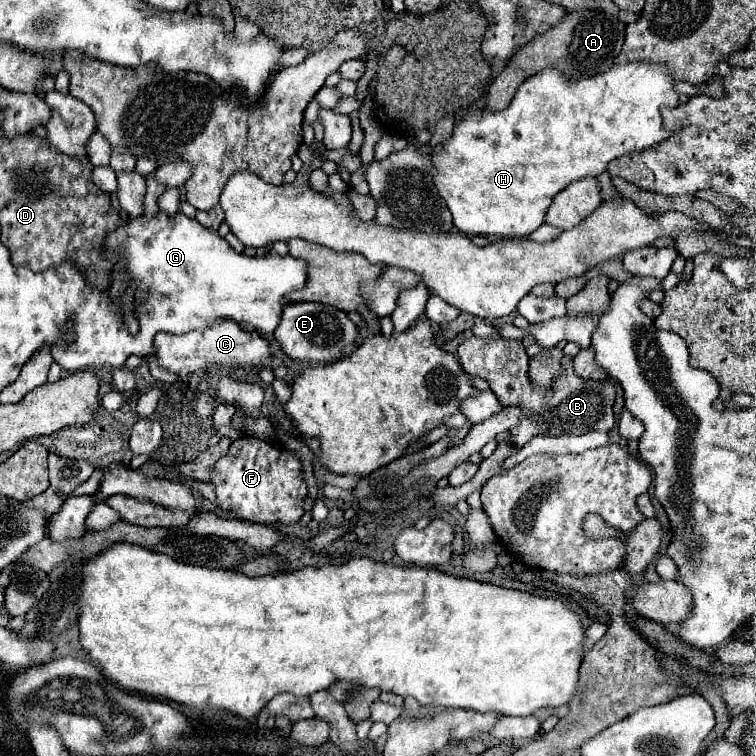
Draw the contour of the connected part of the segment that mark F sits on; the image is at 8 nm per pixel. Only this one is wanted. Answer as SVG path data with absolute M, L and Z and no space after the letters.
M240 436L230 444L226 456L222 456L210 476L218 506L234 518L260 522L260 524L294 524L304 514L304 498L308 486L302 476L300 458L274 442L258 440L254 436Z

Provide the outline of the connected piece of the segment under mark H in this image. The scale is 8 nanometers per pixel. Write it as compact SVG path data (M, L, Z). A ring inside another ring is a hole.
M654 62L618 64L578 82L566 80L558 70L542 70L520 84L506 110L476 110L468 114L454 126L454 134L444 148L432 154L434 182L454 216L456 228L464 234L498 234L510 238L534 232L544 224L544 214L552 198L568 184L584 176L600 176L610 160L650 148L668 136L660 108L680 104L680 94L672 88L672 82L668 68Z

